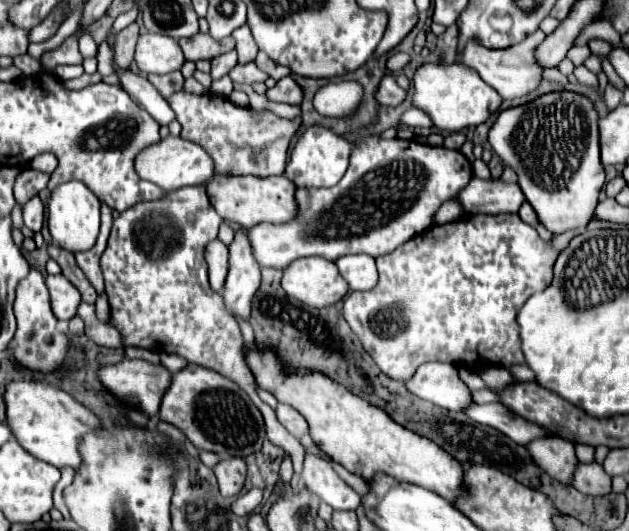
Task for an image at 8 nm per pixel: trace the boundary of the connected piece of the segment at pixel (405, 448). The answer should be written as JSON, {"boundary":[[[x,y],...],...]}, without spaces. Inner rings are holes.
{"boundary":[[[258,345],[252,349],[246,347],[246,363],[250,363],[250,371],[254,371],[256,385],[264,391],[270,391],[278,403],[286,403],[302,413],[310,425],[314,443],[350,473],[368,481],[374,473],[382,471],[398,481],[430,489],[450,503],[454,503],[458,497],[462,489],[462,467],[434,441],[394,423],[386,411],[366,403],[340,383],[326,379],[322,371],[294,371],[288,375],[286,367],[282,367],[282,363],[278,363],[270,351],[262,351]]]}

